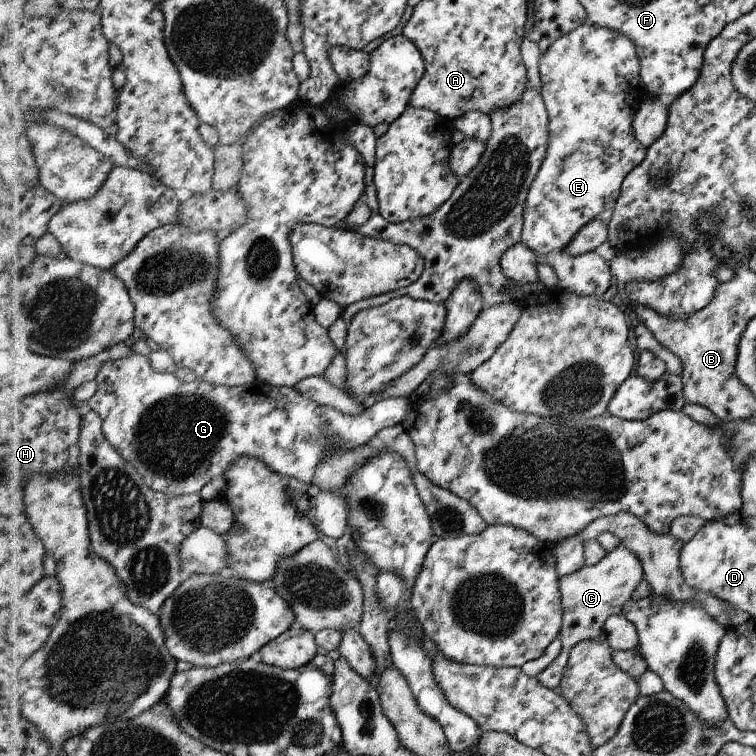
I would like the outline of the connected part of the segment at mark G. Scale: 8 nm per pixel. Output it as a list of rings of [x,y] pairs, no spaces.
[[[132,352],[124,359],[111,359],[101,367],[97,379],[99,390],[87,405],[104,420],[105,436],[121,454],[146,478],[146,483],[160,492],[175,496],[192,495],[206,490],[216,478],[226,478],[229,471],[243,457],[261,460],[270,471],[286,478],[296,478],[313,484],[317,467],[331,453],[352,451],[368,445],[370,440],[387,427],[401,424],[410,416],[416,397],[389,397],[376,399],[366,405],[365,412],[350,417],[334,407],[305,398],[295,387],[278,387],[257,381],[248,386],[213,386],[196,380],[187,384],[173,373],[160,373],[154,369],[150,356]]]

